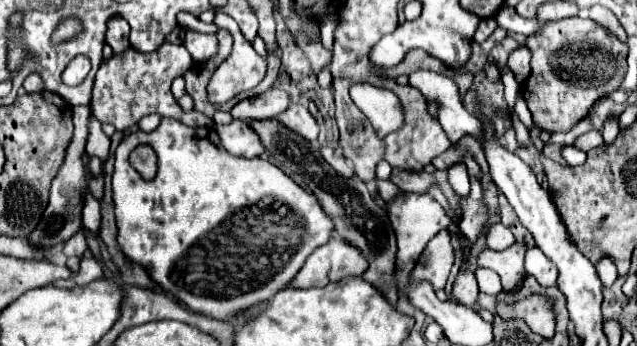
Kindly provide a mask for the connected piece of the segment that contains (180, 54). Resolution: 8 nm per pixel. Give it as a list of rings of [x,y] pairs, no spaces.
[[[165,43],[153,53],[139,53],[135,49],[129,49],[123,55],[113,55],[113,59],[101,63],[97,71],[93,97],[91,97],[93,115],[101,123],[115,125],[117,131],[125,131],[137,125],[137,121],[149,113],[157,113],[161,117],[173,117],[189,127],[213,125],[213,119],[207,115],[201,115],[197,111],[185,113],[171,93],[173,79],[179,75],[185,75],[185,71],[189,71],[191,65],[193,65],[193,59],[181,43],[179,45]]]

